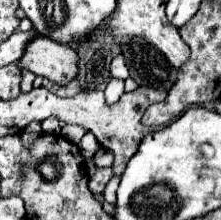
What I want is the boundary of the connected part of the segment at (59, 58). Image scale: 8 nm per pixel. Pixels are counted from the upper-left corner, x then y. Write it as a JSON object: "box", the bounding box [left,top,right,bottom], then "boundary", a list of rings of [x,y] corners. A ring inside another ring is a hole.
{"box":[19,36,79,86],"boundary":[[[39,36],[25,50],[25,56],[19,60],[19,68],[27,68],[53,84],[67,86],[79,72],[79,56],[67,44]]]}

